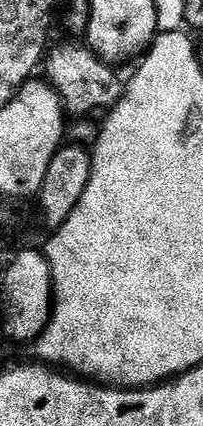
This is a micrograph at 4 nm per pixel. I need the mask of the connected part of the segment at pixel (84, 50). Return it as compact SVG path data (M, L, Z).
M62 43L59 47L51 46L44 59L45 78L62 98L63 108L74 115L90 115L93 111L105 112L122 97L123 80L118 80L115 69L101 56L91 51L82 43Z

